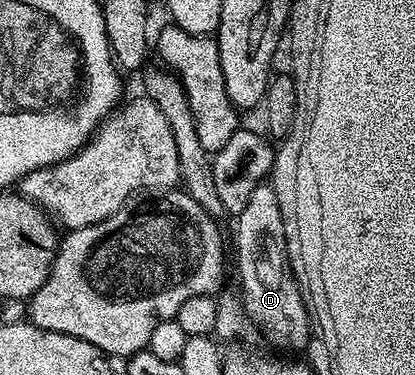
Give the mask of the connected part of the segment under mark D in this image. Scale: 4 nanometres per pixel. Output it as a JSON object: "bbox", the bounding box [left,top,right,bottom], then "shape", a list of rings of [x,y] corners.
{"bbox":[237,184,310,352],"shape":[[[272,184],[255,188],[250,202],[237,215],[237,269],[241,281],[239,293],[246,318],[273,345],[289,351],[304,352],[310,345],[309,313],[287,257],[288,236],[283,231],[281,204]]]}

